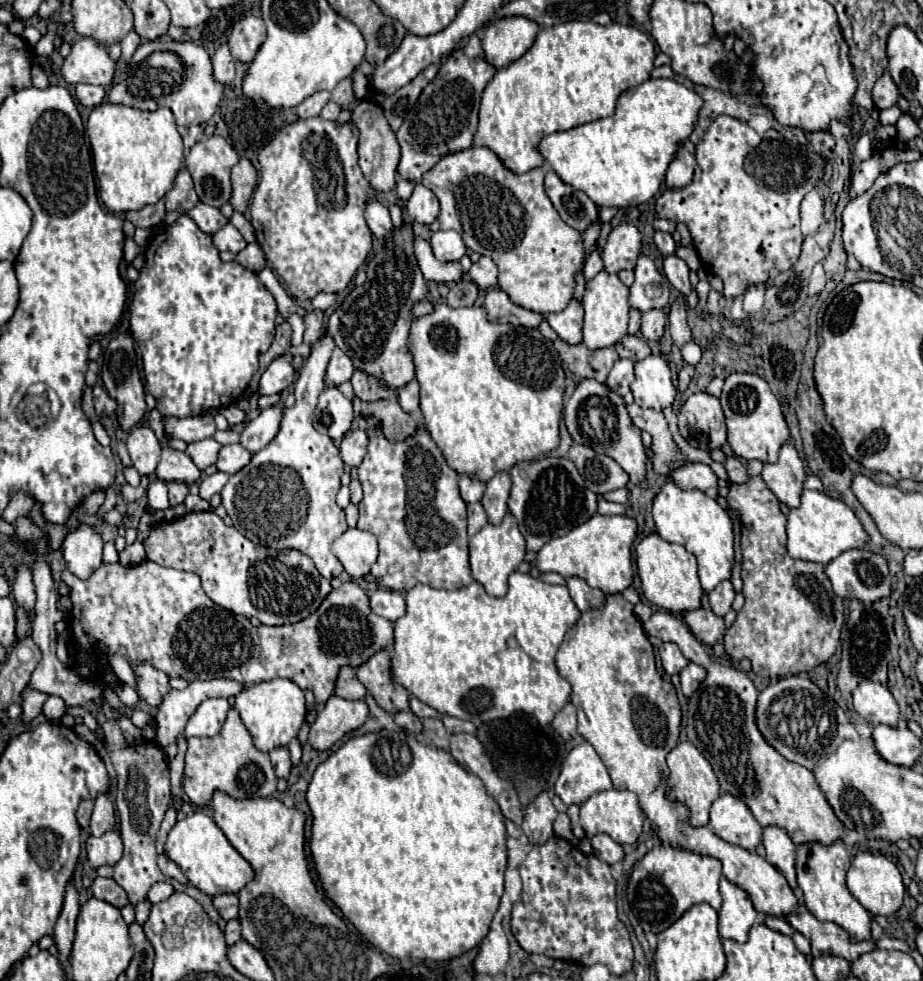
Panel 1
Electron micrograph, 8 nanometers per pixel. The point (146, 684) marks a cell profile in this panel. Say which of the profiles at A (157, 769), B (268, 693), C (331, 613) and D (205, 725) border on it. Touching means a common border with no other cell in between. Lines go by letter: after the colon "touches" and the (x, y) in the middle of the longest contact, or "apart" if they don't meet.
A: apart
B: apart
C: touches (154, 668)
D: apart

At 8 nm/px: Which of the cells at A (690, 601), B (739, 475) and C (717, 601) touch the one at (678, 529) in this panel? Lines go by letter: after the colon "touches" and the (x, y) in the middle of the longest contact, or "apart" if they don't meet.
A: touches (688, 552)
B: apart
C: touches (718, 584)

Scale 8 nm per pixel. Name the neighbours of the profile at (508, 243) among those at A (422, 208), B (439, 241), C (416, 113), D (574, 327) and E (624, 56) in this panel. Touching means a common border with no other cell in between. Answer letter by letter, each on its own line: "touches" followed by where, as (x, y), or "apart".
A: touches (436, 198)
B: touches (456, 232)
C: touches (441, 158)
D: touches (562, 309)
E: touches (502, 160)

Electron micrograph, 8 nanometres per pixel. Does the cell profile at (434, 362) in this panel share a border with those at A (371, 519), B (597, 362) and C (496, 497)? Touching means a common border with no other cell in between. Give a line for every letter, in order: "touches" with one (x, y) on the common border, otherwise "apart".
A: touches (440, 450)
B: touches (558, 353)
C: touches (498, 472)

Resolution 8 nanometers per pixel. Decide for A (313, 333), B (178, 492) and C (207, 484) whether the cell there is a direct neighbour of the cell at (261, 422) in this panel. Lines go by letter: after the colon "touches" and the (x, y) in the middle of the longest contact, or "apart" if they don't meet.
A: apart
B: apart
C: apart

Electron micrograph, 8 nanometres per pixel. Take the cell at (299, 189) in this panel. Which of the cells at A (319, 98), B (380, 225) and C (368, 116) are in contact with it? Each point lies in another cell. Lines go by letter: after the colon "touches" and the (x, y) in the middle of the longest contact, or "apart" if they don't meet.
A: touches (309, 116)
B: touches (366, 219)
C: touches (358, 161)

